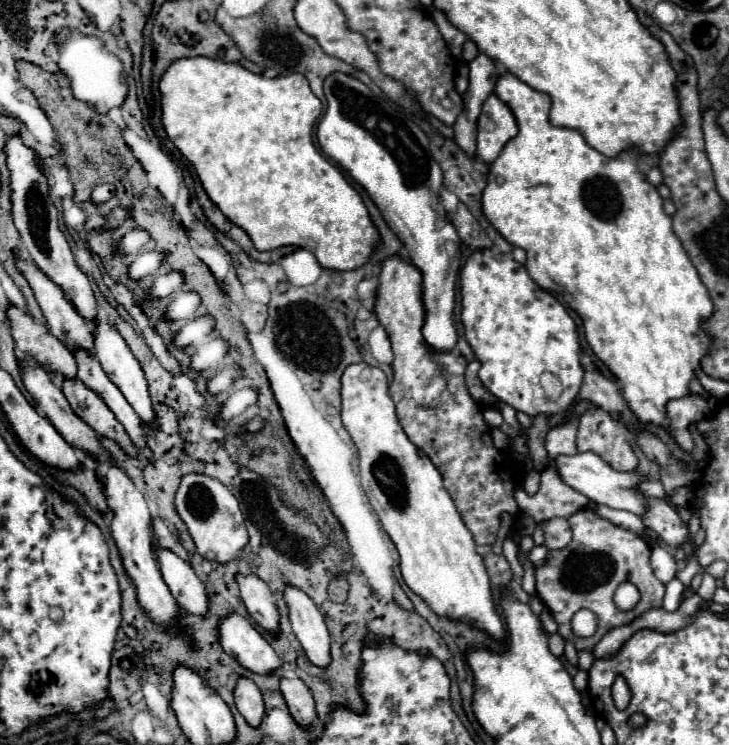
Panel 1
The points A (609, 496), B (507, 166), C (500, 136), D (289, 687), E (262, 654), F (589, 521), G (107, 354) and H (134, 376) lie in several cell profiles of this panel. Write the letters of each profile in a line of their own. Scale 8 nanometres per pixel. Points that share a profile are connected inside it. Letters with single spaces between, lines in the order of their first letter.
A
B
C
D
E
F
G H

